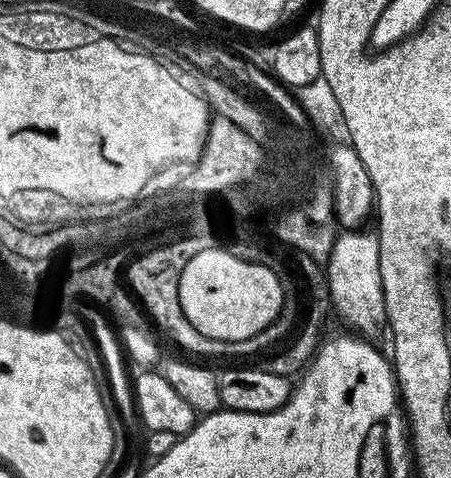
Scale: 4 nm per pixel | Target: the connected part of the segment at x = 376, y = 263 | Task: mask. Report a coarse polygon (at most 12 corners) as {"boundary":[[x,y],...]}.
{"boundary":[[377,233],[329,247],[333,309],[351,331],[387,329]]}

